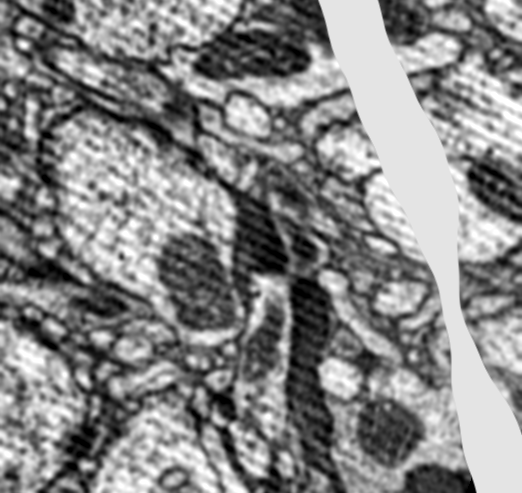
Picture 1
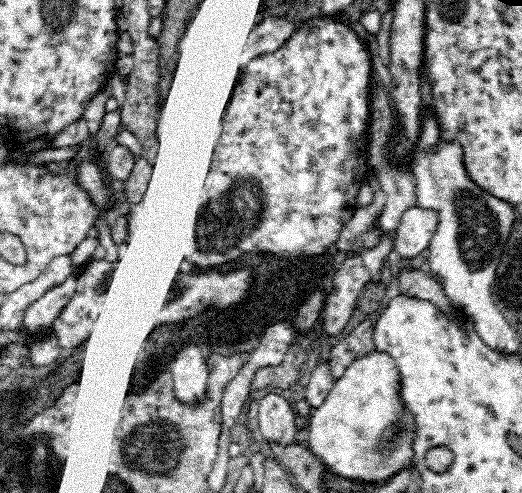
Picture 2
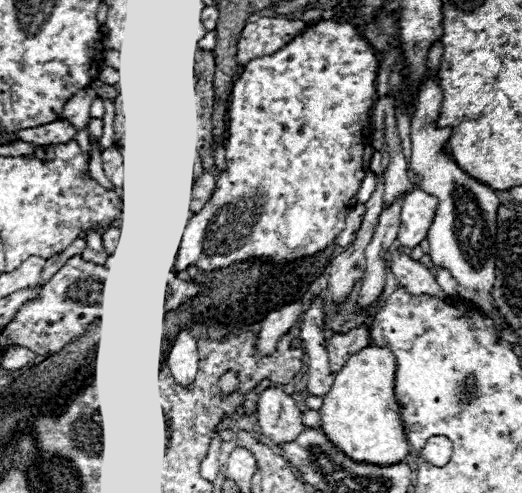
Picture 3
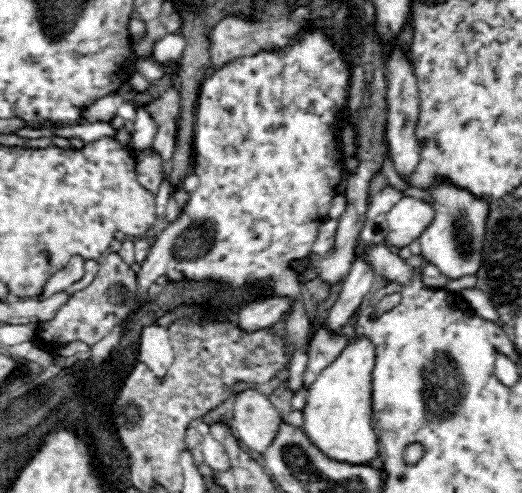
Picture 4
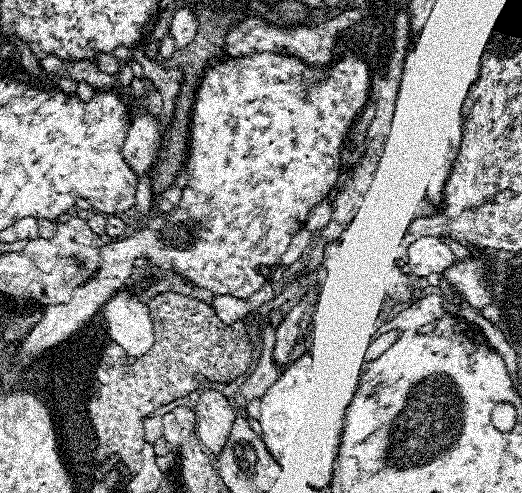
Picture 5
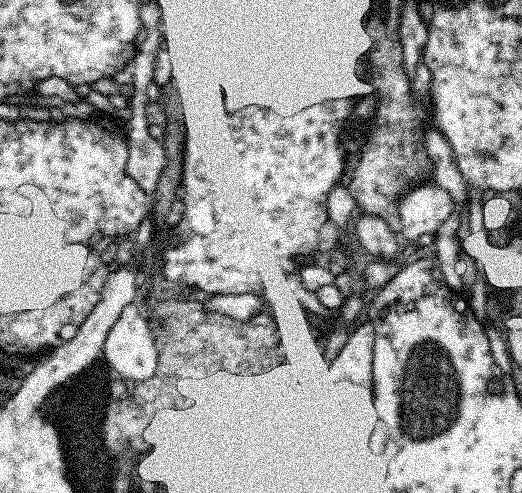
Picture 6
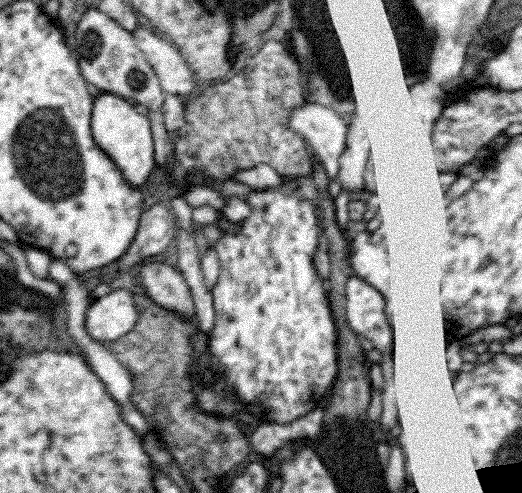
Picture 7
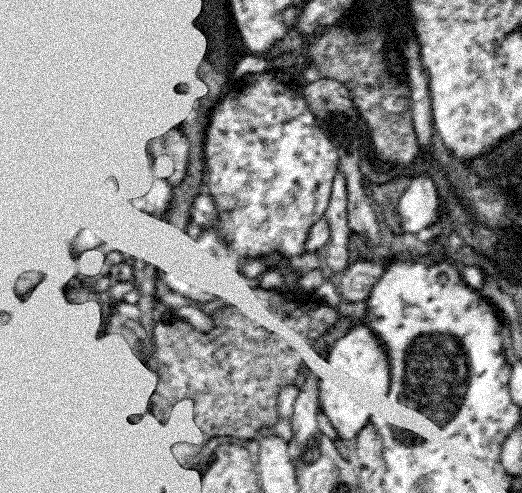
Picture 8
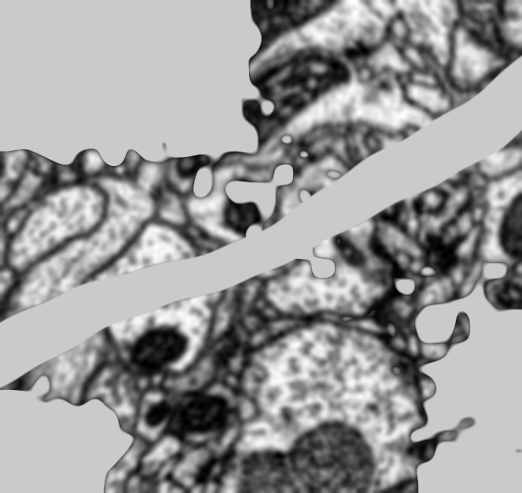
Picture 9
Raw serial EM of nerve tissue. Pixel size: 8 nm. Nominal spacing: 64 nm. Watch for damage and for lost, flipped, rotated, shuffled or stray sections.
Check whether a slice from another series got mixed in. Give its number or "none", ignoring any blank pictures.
9

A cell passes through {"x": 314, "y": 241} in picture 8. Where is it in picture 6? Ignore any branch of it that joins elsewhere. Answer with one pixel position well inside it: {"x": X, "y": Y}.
{"x": 329, "y": 237}

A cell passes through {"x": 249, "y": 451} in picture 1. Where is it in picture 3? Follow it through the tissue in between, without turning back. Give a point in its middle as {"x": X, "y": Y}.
{"x": 1, "y": 313}

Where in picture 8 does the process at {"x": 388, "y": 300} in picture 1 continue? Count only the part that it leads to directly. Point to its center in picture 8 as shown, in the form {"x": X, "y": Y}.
{"x": 276, "y": 473}

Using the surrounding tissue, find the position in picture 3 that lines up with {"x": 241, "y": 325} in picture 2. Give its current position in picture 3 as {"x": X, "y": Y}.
{"x": 236, "y": 320}

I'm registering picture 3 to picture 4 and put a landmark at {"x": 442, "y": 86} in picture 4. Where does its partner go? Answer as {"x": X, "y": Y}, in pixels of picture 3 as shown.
{"x": 465, "y": 89}

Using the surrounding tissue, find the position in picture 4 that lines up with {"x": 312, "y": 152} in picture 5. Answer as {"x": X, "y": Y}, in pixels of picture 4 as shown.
{"x": 304, "y": 158}

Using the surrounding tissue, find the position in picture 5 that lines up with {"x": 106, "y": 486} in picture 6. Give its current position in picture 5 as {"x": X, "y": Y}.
{"x": 97, "y": 456}

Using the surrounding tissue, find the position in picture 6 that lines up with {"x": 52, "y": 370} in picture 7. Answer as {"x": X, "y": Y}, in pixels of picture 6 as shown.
{"x": 492, "y": 161}

